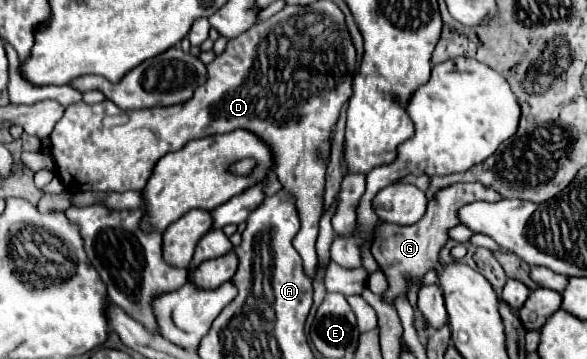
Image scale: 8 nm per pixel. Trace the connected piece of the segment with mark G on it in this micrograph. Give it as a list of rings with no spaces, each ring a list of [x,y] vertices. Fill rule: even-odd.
[[[454,183],[434,195],[434,199],[428,201],[428,209],[424,217],[408,227],[400,225],[390,225],[390,223],[380,223],[374,241],[372,241],[372,255],[382,267],[382,271],[388,277],[388,291],[384,293],[384,299],[392,303],[396,295],[406,293],[406,277],[422,277],[426,271],[432,267],[438,267],[438,251],[448,239],[448,229],[458,225],[458,209],[470,201],[498,201],[498,193],[492,189],[486,189],[482,183]]]

